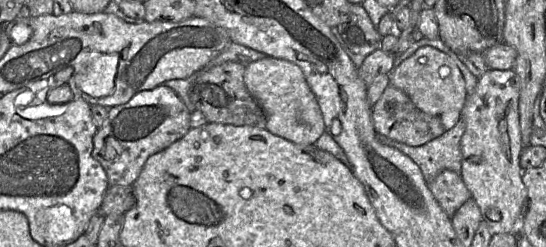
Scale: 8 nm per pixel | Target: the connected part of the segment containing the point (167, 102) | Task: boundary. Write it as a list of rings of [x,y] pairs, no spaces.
[[[164,85],[138,92],[127,103],[108,108],[104,125],[94,135],[92,156],[104,169],[109,186],[133,185],[151,155],[186,135],[191,129],[189,118],[183,101]]]

